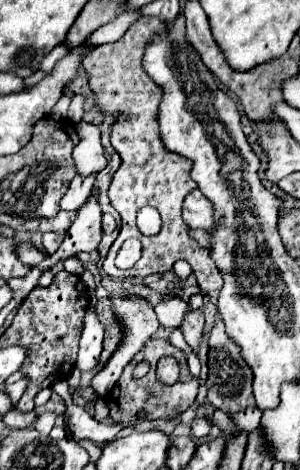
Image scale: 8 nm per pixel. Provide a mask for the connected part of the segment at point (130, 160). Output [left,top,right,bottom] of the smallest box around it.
[84,17,224,293]

